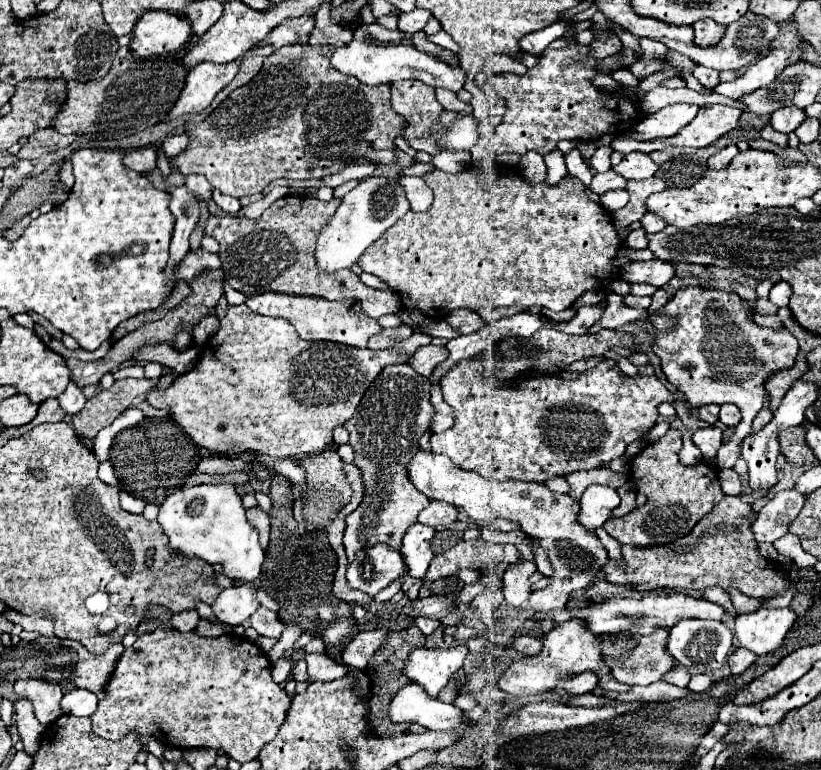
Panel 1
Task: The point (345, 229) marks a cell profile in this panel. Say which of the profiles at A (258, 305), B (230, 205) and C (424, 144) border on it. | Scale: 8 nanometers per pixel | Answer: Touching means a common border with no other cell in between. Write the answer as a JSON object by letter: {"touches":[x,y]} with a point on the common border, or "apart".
{"A":"apart","B":"apart","C":"apart"}

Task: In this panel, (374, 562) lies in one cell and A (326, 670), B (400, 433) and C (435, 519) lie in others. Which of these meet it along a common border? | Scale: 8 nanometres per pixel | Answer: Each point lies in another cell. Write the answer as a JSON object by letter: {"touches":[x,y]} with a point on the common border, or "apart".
{"A":"apart","B":{"touches":[374,545]},"C":"apart"}

